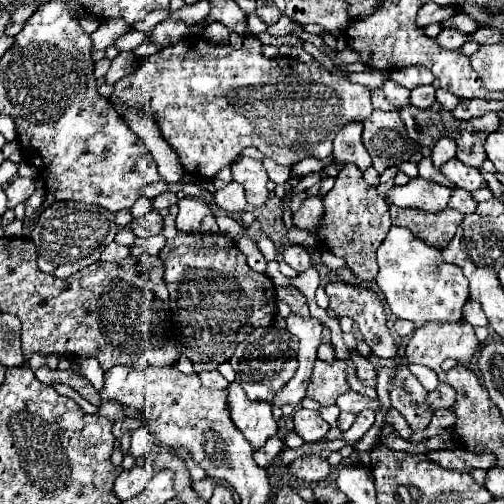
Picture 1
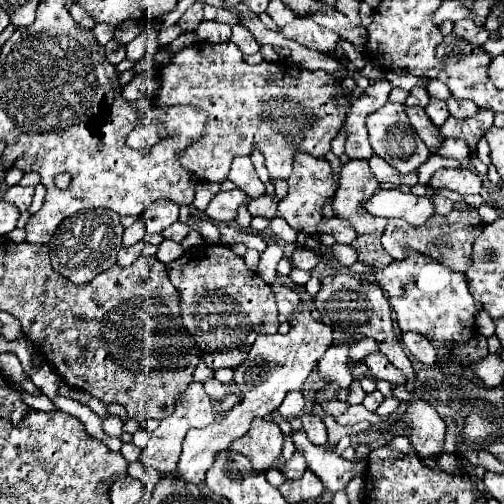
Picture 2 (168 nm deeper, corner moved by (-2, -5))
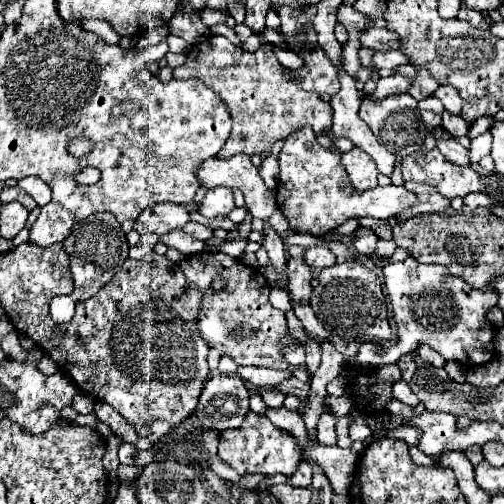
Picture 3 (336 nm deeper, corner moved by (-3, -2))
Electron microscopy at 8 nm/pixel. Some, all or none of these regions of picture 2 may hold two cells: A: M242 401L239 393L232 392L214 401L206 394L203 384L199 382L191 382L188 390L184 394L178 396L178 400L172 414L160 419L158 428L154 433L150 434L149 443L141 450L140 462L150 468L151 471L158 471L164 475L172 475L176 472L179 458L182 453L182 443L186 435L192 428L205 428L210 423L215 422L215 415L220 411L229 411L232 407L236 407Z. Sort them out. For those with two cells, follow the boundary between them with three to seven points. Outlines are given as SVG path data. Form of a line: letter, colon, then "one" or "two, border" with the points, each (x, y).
A: one

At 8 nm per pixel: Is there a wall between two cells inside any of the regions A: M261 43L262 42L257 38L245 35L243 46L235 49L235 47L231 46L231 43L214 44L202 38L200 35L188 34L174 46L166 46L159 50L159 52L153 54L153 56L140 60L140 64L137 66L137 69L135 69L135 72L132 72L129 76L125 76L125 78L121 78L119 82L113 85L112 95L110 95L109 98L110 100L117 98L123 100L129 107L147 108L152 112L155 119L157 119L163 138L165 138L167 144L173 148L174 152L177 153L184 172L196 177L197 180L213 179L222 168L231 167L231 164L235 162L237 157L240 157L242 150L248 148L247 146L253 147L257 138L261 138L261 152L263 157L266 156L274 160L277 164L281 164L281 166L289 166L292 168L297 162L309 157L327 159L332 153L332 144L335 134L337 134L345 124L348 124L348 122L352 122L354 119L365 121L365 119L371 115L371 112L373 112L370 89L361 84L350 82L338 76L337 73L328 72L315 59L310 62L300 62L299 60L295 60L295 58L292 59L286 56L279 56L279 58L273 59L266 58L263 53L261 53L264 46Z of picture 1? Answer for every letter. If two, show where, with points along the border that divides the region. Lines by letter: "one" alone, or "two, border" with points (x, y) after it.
A: one

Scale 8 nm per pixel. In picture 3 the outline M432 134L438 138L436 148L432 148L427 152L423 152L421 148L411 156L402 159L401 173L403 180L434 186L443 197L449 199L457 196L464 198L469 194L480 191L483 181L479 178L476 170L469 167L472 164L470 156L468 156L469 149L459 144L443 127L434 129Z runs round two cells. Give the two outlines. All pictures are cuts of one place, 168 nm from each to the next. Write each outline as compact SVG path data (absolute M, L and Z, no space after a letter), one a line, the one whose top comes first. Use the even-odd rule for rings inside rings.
M443 127L434 129L432 134L438 138L436 148L442 152L446 160L461 167L469 167L472 164L468 156L469 149L459 144Z
M438 148L427 152L418 149L402 159L401 173L405 182L429 184L437 188L443 197L464 198L482 188L482 179L471 167L452 164Z

